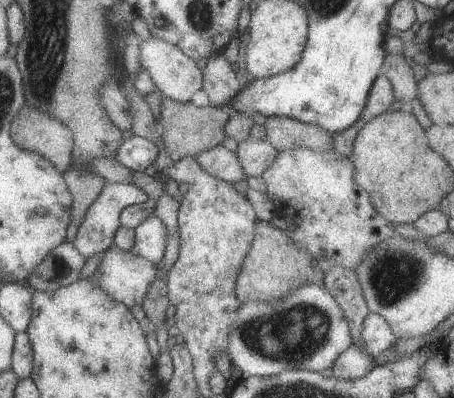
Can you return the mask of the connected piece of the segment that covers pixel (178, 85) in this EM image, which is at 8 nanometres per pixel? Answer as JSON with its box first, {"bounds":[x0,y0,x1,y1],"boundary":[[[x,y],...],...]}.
{"bounds":[140,36,204,103],"boundary":[[[151,36],[141,44],[140,64],[149,73],[153,84],[164,97],[187,103],[193,98],[195,92],[204,88],[204,70],[199,68],[197,62],[179,46],[164,39]]]}

